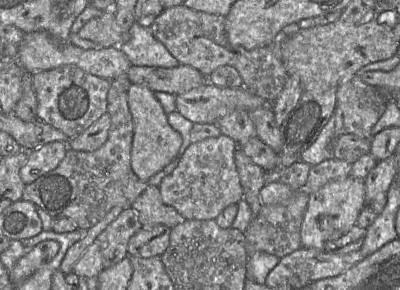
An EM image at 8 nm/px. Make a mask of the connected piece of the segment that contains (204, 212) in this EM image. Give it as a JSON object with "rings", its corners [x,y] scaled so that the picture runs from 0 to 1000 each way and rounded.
{"rings":[[[560,462],[478,493],[440,579],[398,638],[410,703],[433,714],[465,759],[538,759],[568,710],[593,703],[608,686],[585,552],[593,507],[590,490]]]}

